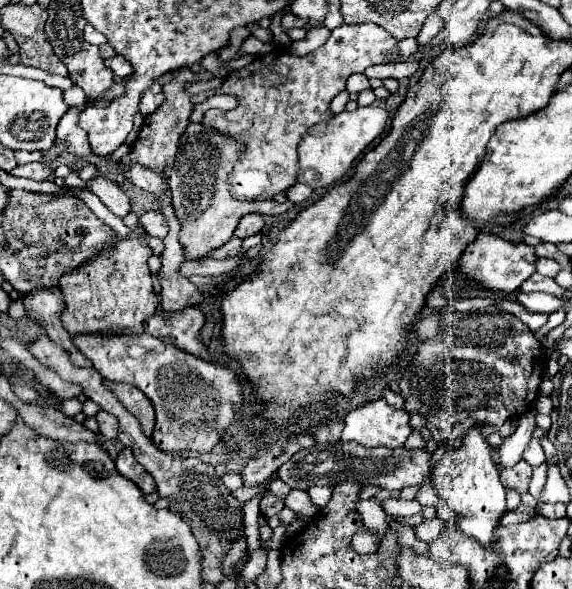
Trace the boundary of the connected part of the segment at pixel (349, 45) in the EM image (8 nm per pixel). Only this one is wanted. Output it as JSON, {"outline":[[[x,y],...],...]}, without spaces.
{"outline":[[[363,23],[359,25],[341,25],[331,31],[329,39],[315,49],[313,53],[305,57],[289,55],[285,49],[277,49],[268,55],[264,54],[255,58],[247,67],[229,73],[223,79],[223,85],[219,89],[207,91],[193,95],[193,103],[203,103],[211,95],[233,95],[239,99],[239,105],[233,111],[207,111],[203,125],[215,129],[217,133],[223,133],[225,137],[237,139],[245,145],[241,159],[235,163],[231,175],[229,175],[229,189],[231,195],[239,201],[263,201],[263,199],[273,199],[277,193],[287,191],[297,183],[297,145],[303,137],[303,133],[315,125],[325,121],[327,117],[333,115],[329,109],[331,99],[345,89],[345,83],[349,75],[353,73],[363,73],[369,65],[385,63],[385,53],[397,53],[397,39],[393,39],[383,27],[375,23]]]}

